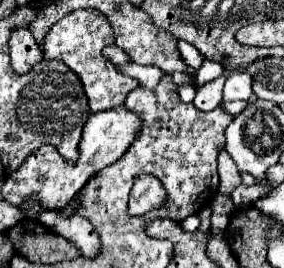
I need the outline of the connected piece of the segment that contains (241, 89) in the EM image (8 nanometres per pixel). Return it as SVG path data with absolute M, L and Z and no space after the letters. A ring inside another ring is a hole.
M244 72L232 74L232 78L224 84L224 98L222 102L234 102L234 100L250 100L252 96L252 78Z

